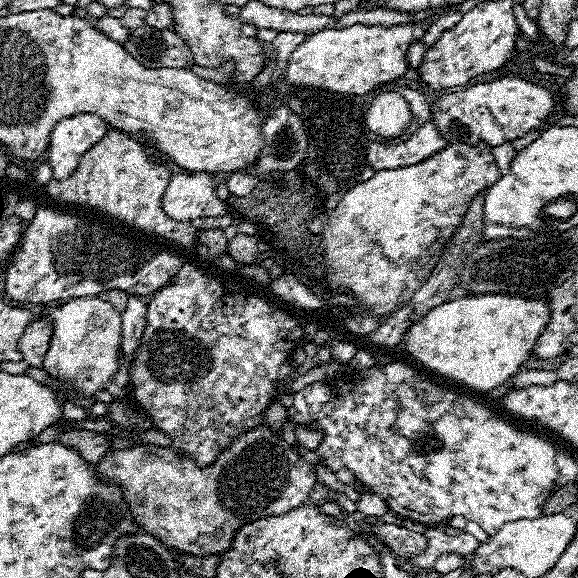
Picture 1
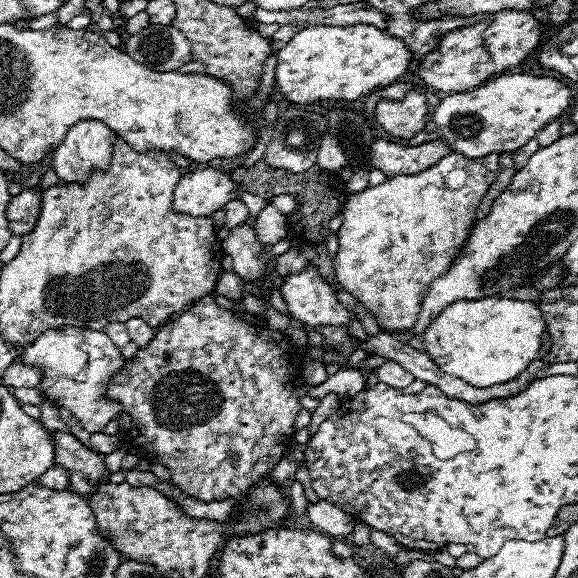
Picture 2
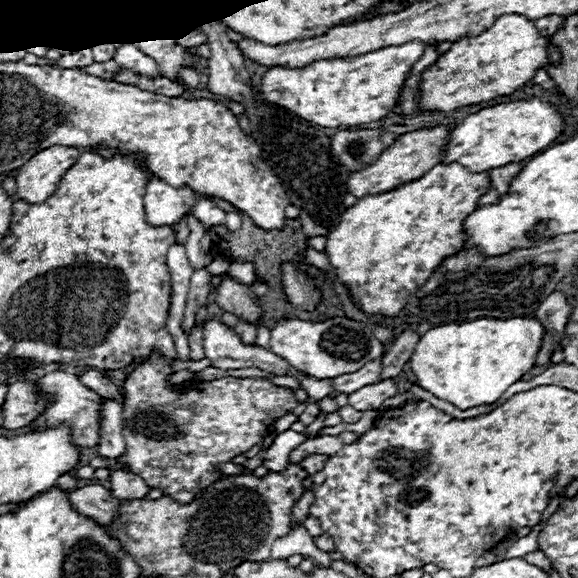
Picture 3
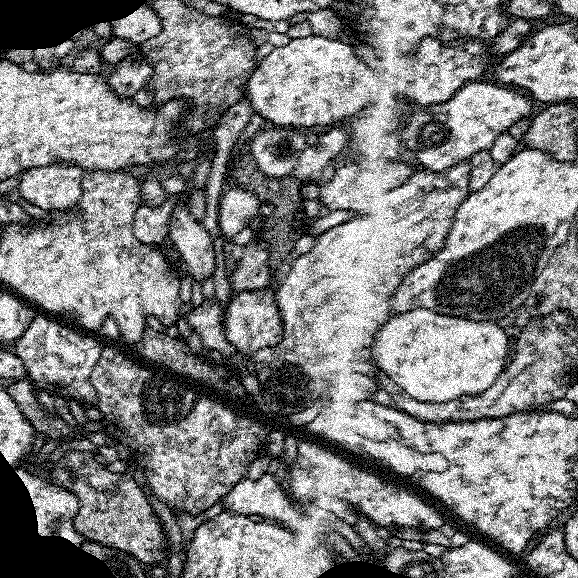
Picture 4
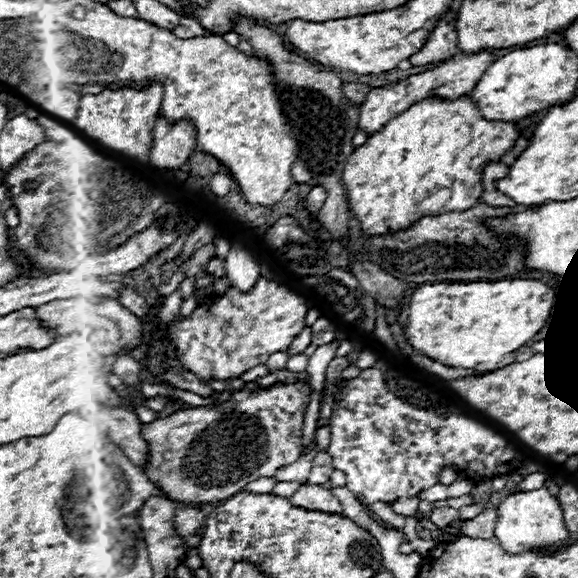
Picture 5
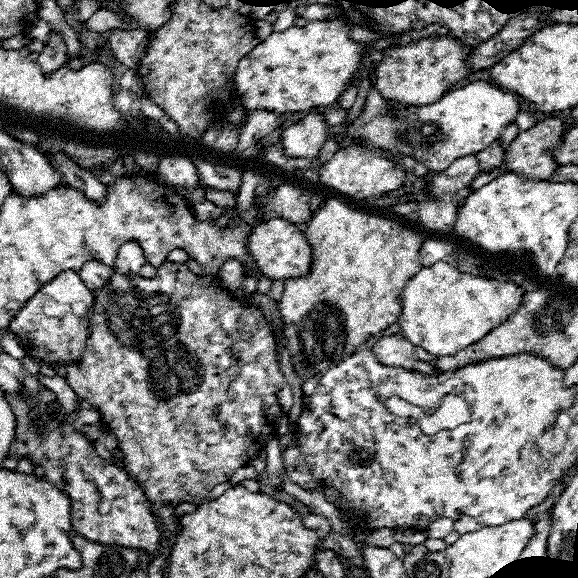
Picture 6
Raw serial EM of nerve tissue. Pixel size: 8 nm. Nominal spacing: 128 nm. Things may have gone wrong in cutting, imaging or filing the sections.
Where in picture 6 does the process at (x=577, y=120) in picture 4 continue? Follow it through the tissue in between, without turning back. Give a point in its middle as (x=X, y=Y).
(x=530, y=153)

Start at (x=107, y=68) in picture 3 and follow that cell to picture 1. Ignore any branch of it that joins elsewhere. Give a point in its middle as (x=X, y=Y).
(x=117, y=31)

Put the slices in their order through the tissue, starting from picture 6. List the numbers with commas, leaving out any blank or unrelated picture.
6, 4, 2, 1, 3, 5

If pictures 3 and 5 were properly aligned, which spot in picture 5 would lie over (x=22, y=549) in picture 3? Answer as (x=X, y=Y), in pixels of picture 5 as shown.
(x=22, y=488)

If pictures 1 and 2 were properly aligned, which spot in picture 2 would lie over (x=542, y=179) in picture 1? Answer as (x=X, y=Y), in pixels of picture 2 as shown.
(x=554, y=182)

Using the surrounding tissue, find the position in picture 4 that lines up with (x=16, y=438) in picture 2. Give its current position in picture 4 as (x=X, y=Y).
(x=10, y=420)

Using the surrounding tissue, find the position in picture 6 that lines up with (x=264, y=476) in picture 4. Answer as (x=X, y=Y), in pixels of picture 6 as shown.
(x=273, y=458)

